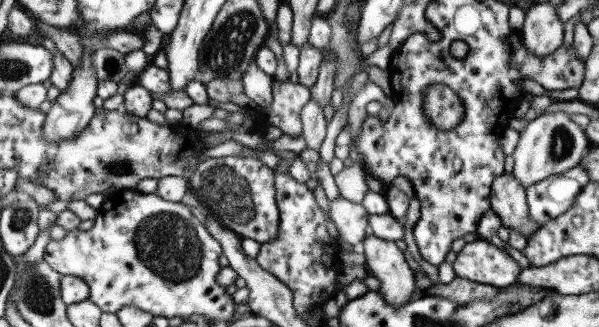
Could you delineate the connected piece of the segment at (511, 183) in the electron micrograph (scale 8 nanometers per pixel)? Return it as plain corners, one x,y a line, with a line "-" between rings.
502,173
493,179
488,195
490,210
499,217
501,226
517,229
519,236
529,239
539,226
527,218
524,186
512,174

